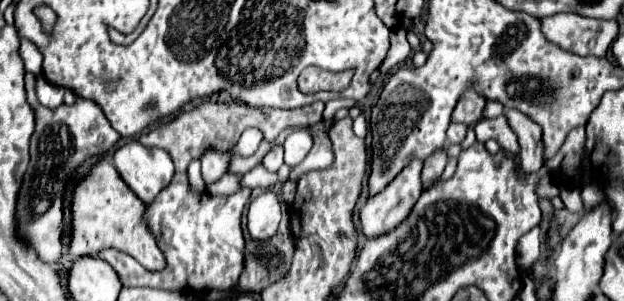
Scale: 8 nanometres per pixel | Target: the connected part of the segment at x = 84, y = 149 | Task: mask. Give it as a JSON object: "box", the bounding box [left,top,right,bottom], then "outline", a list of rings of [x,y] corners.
{"box":[17,74,121,262],"outline":[[[25,74],[27,102],[35,110],[35,132],[31,136],[31,160],[17,194],[17,234],[41,256],[43,262],[57,262],[63,234],[63,190],[69,172],[89,156],[101,156],[121,136],[111,128],[103,110],[87,98],[77,98],[73,106],[61,104],[57,110],[41,106],[35,98],[35,74]]]}

